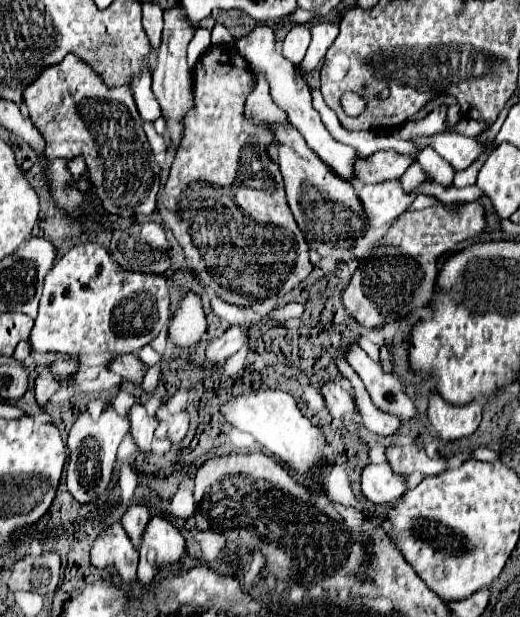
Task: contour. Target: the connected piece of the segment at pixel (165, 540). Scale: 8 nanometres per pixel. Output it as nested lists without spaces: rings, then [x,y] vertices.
[[[152,515],[146,523],[146,531],[140,543],[140,563],[138,563],[138,579],[144,587],[150,585],[154,575],[158,573],[158,565],[176,563],[184,553],[184,539],[180,531],[164,517]]]

